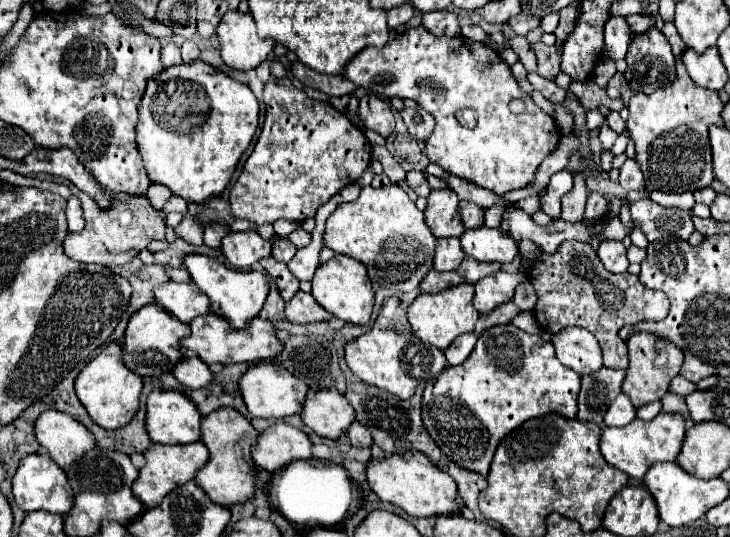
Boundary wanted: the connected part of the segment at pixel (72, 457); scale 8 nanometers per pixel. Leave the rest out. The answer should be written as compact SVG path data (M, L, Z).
M45 410L35 422L37 442L63 470L83 456L83 452L95 448L91 436L93 434L81 422L59 410Z

